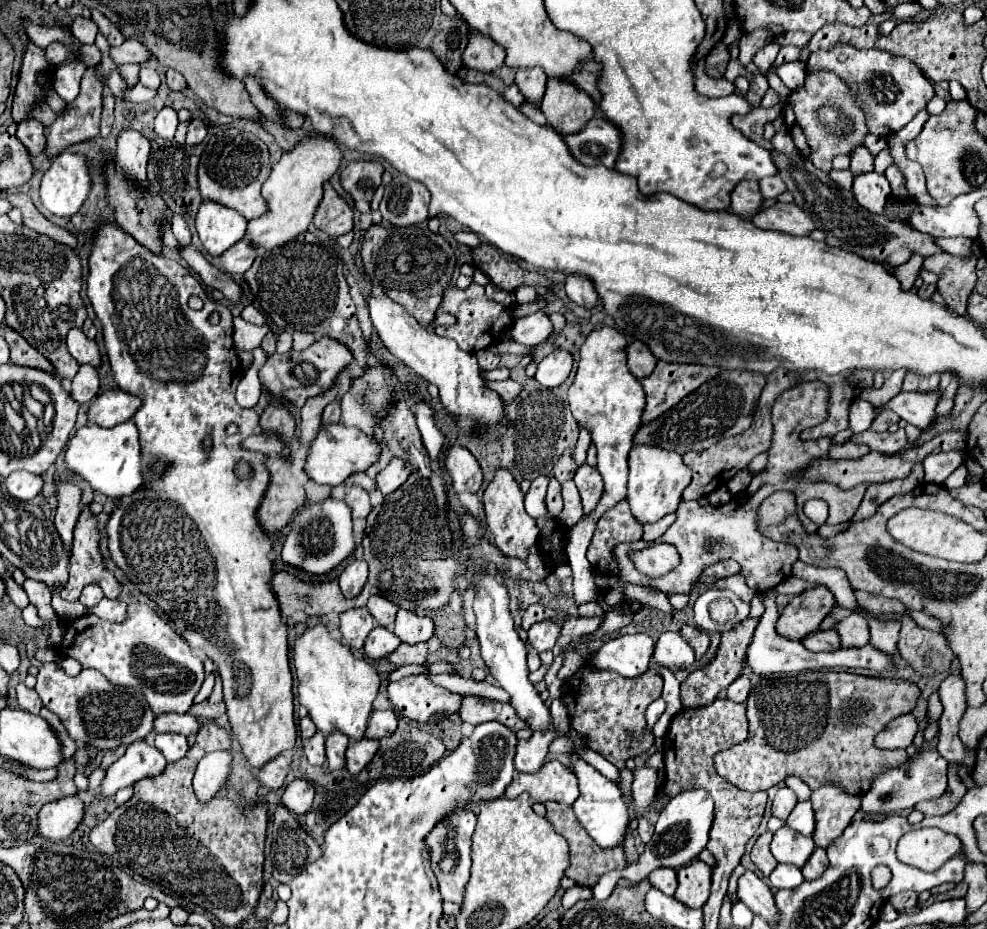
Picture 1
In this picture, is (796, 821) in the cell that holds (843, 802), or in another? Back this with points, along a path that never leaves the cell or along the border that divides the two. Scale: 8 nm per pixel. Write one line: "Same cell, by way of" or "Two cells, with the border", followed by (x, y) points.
Two cells, with the border (810, 800), (812, 802), (812, 807), (816, 816), (816, 830), (814, 831), (813, 837)

